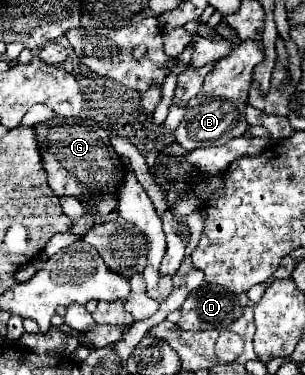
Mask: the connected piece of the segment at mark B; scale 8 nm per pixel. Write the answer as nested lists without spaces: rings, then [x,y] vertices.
[[[244,41],[242,45],[234,47],[228,57],[220,59],[214,65],[214,69],[206,75],[202,91],[192,101],[188,101],[186,115],[174,131],[176,143],[192,151],[198,147],[224,145],[226,141],[244,135],[248,127],[246,117],[244,117],[246,115],[244,103],[248,99],[248,87],[252,83],[252,69],[262,61],[264,61],[262,45],[254,41]]]

